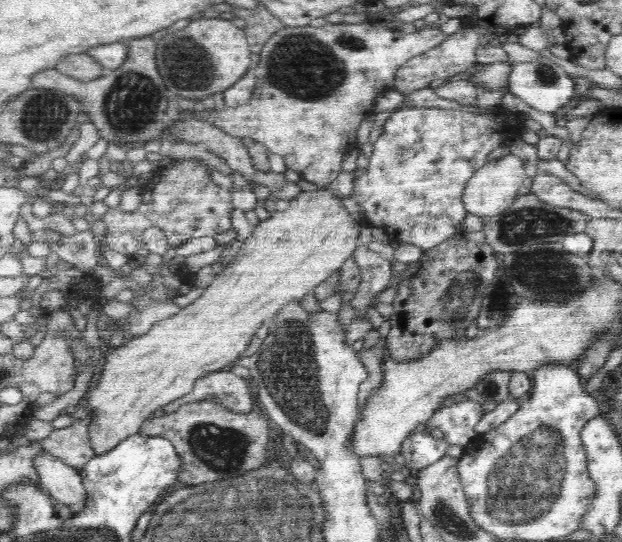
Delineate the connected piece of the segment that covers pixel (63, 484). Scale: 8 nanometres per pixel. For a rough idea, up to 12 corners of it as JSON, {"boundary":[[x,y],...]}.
{"boundary":[[46,451],[35,458],[41,487],[73,516],[86,509],[80,470]]}

